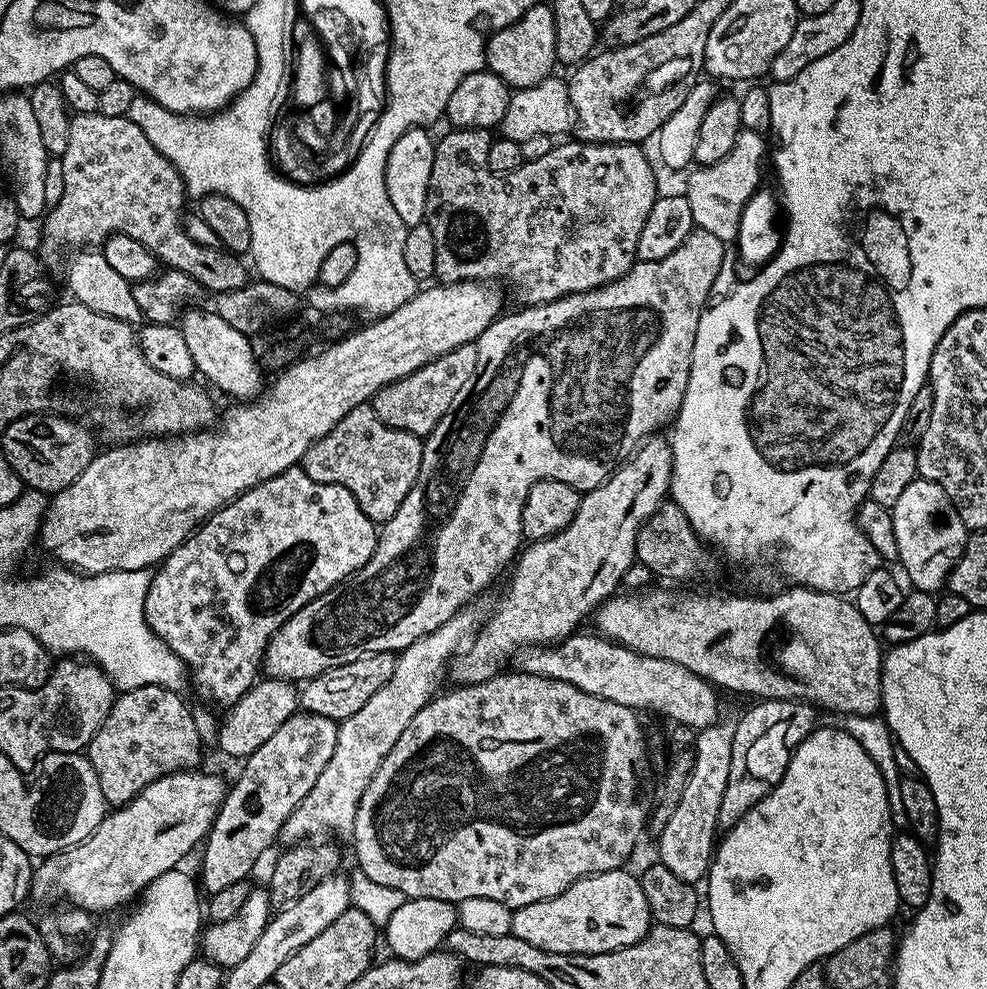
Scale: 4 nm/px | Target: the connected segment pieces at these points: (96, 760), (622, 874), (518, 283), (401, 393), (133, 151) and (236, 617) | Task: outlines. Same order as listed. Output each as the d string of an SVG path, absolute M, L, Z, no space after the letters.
M151 684L138 686L138 690L121 692L113 699L106 722L102 722L86 749L88 761L94 766L94 774L98 774L98 786L102 786L105 805L118 809L132 801L146 786L150 786L150 782L168 776L171 772L187 772L201 767L202 741L198 734L198 726L192 717L192 708L184 698L179 692Z
M615 868L583 876L554 898L530 902L530 906L515 909L511 933L530 942L530 946L538 946L554 954L593 956L637 944L648 934L653 923L639 879L624 868Z
M458 128L455 130L448 130L448 133L444 137L439 137L436 140L436 149L434 150L434 170L430 170L430 186L428 187L428 193L426 194L426 214L424 215L425 221L430 226L430 231L434 233L434 270L436 271L435 279L441 284L457 284L463 280L483 280L485 282L501 282L505 280L506 283L512 287L512 292L516 295L517 305L531 306L534 304L545 304L546 302L554 302L558 298L563 296L569 296L570 294L578 294L579 292L589 292L595 288L601 288L604 284L614 282L620 276L626 275L629 270L632 269L632 265L637 263L638 257L636 251L638 250L638 234L642 234L642 226L646 226L646 218L650 214L650 210L654 206L656 197L658 195L658 189L656 189L656 172L652 169L652 164L648 161L648 156L643 152L643 147L640 144L586 144L583 142L571 142L572 144L560 144L557 143L548 154L542 156L542 158L534 158L533 160L525 160L522 167L518 170L514 170L510 174L494 174L488 169L488 163L486 162L486 154L488 148L492 145L493 137L490 135L489 129L486 128Z
M475 343L458 346L453 352L447 352L446 355L412 372L404 380L387 384L380 389L370 401L372 409L378 414L378 418L382 418L382 422L386 422L386 426L412 432L421 438L427 437L429 432L436 429L446 410L453 404L454 398L468 389L477 362Z
M100 112L73 115L70 138L66 141L63 156L59 159L62 162L62 198L51 205L50 211L43 217L44 241L38 247L38 255L45 265L53 266L52 264L58 263L63 248L84 250L89 246L100 246L117 232L134 238L134 242L142 242L142 246L146 246L148 252L153 252L161 265L186 274L205 293L233 292L250 283L249 265L244 265L239 255L220 248L198 246L198 242L194 242L194 238L186 234L184 179L154 146L154 142L150 142L150 138L146 138L140 127L127 116L110 118Z
M303 467L287 468L274 478L264 480L258 486L254 486L249 492L242 493L238 499L232 500L225 508L220 508L217 512L212 513L152 572L150 590L146 590L146 606L144 607L146 622L152 633L158 638L162 638L162 642L166 642L166 646L170 650L174 650L174 654L178 654L178 658L190 673L191 687L193 684L197 694L204 699L201 701L212 706L221 704L221 709L227 710L233 704L237 704L256 683L258 673L262 668L264 651L273 634L294 614L298 614L298 610L302 610L302 606L306 606L314 598L326 594L334 585L355 576L359 568L366 566L366 562L370 562L376 549L377 535L377 525L373 524L370 518L366 518L366 514L362 514L354 494L350 494L350 490L346 490L340 484L314 482L314 478L310 478L304 473Z

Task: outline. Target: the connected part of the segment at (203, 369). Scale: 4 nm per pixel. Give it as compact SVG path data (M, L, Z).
M189 307L178 320L182 338L186 338L186 346L190 349L190 358L194 358L196 372L204 375L218 391L233 396L233 401L248 402L261 395L260 368L252 353L253 341L234 330L234 326L214 310L203 312L196 307Z

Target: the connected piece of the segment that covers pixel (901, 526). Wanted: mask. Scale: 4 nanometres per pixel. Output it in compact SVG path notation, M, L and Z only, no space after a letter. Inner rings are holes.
M923 478L910 482L891 510L894 538L898 538L898 564L908 575L907 583L912 583L911 587L917 592L939 593L968 544L970 533L962 518L958 518L958 510L954 510L942 486Z

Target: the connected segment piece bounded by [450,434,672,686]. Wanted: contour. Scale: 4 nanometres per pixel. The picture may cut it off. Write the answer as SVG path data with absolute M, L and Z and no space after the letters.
M660 434L649 436L648 439L612 473L609 480L602 482L594 490L583 493L580 498L580 505L578 506L578 514L574 514L574 522L570 522L570 526L566 526L566 530L562 530L558 534L554 534L545 540L531 541L531 543L519 553L518 559L511 569L511 572L513 571L512 581L509 582L508 589L505 590L504 597L500 600L500 605L493 610L492 617L490 617L489 620L487 617L487 619L481 623L478 631L471 637L470 643L453 659L450 665L450 676L452 672L452 676L456 679L455 683L457 685L463 686L465 684L481 684L482 682L486 682L491 676L497 675L497 673L507 665L504 663L506 663L508 659L509 663L517 653L525 648L559 644L560 641L565 640L566 637L573 635L573 633L579 629L576 627L578 627L587 616L589 619L608 597L617 595L619 588L616 587L621 587L621 585L624 584L624 575L637 563L636 539L638 538L638 530L644 525L646 518L650 518L650 514L654 514L654 510L658 510L658 506L666 499L670 492L672 482L672 445L665 437L664 440L662 437L663 435Z

